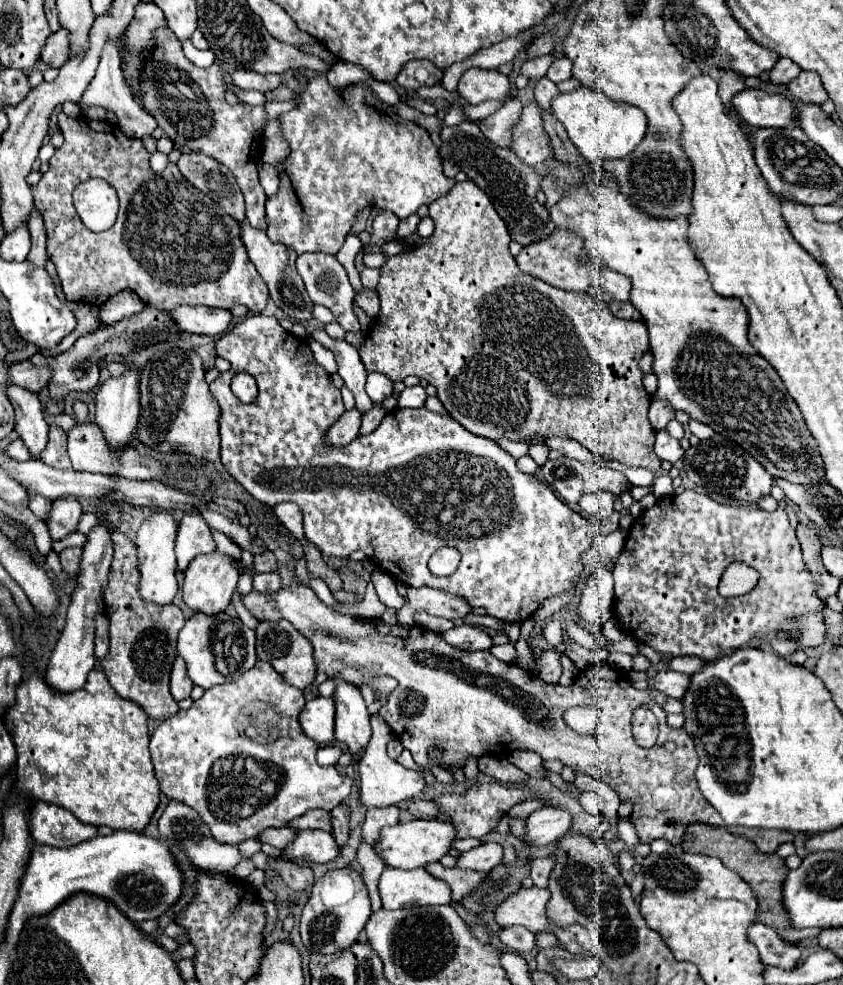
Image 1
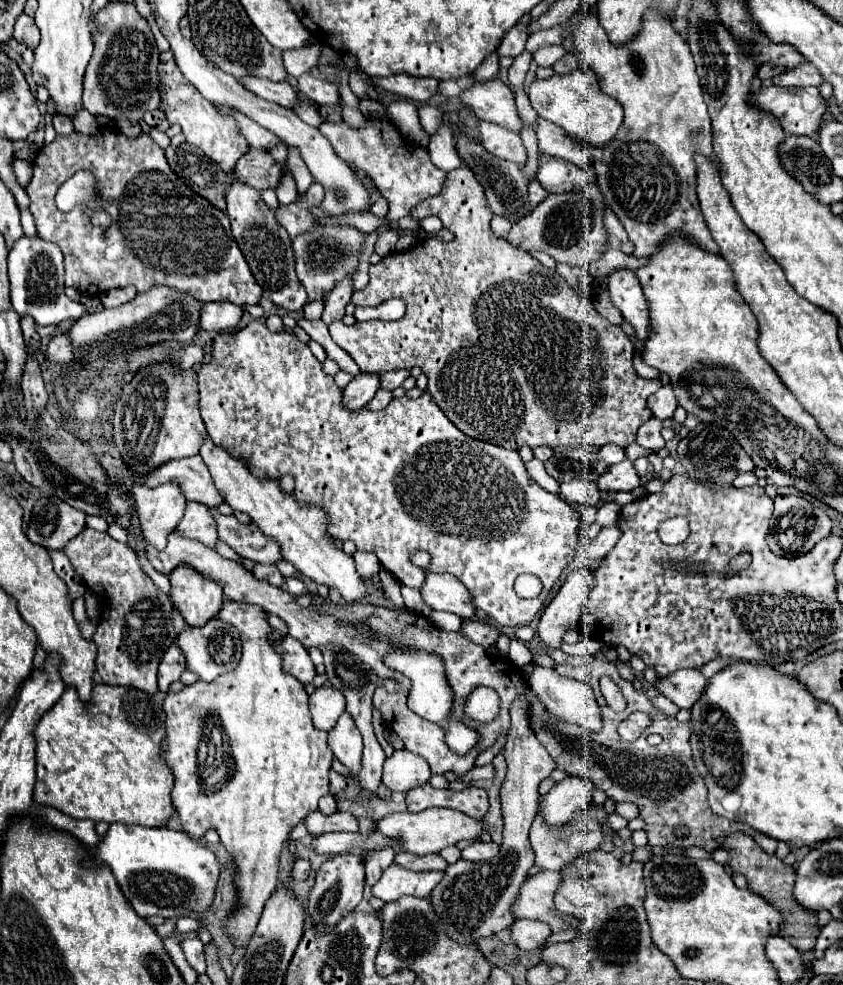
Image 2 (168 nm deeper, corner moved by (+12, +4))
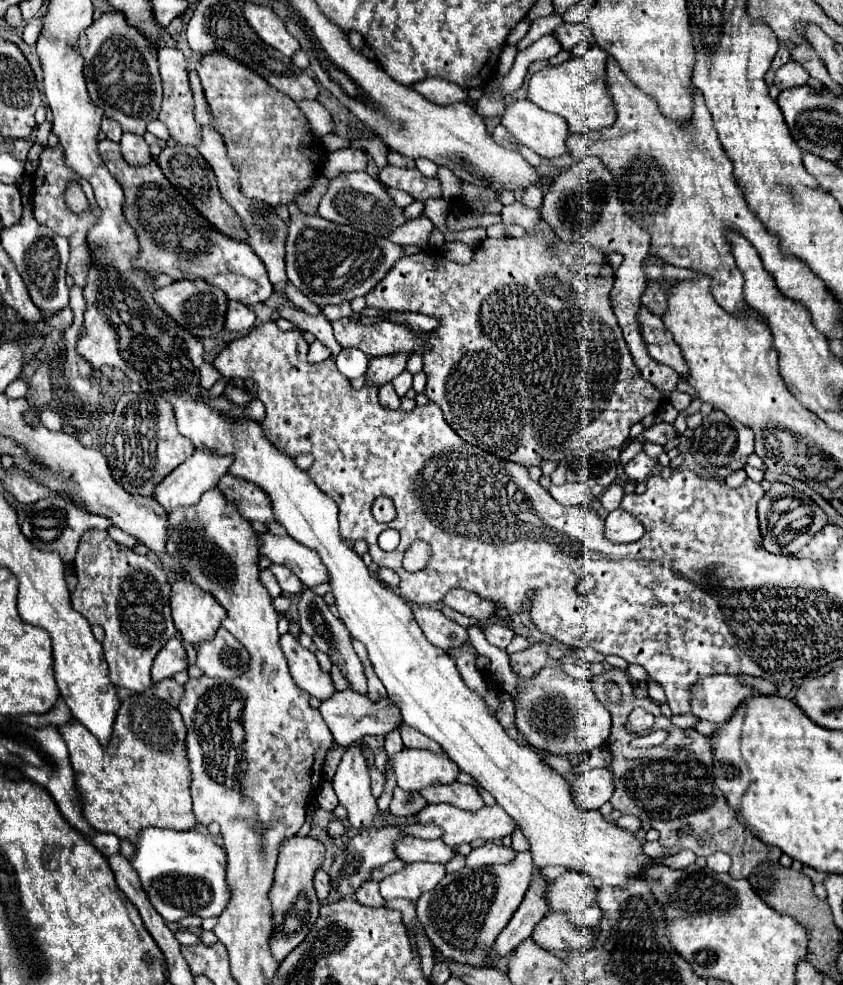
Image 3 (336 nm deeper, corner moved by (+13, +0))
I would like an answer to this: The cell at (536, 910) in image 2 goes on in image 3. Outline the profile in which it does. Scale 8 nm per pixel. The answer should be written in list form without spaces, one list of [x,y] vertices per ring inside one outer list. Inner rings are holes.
[[[564,872],[546,888],[548,910],[564,912],[574,926],[596,928],[600,924],[600,908],[596,904],[596,886],[580,872]]]

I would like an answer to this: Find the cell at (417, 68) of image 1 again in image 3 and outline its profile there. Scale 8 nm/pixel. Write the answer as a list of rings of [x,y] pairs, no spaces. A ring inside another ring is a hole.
[[[428,78],[422,82],[416,82],[412,86],[416,92],[420,92],[426,100],[434,104],[452,104],[452,102],[464,102],[468,98],[468,92],[452,82],[440,80],[440,78]]]

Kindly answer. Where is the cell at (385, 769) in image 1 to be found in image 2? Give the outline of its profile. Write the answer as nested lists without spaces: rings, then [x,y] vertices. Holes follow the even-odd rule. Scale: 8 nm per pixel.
[[[395,750],[393,756],[385,760],[383,766],[383,782],[393,792],[407,792],[417,788],[431,778],[431,768],[425,758],[409,752],[409,750]]]

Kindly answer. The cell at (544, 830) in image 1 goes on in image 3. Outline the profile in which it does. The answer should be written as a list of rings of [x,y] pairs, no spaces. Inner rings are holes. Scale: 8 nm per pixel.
[[[606,768],[582,772],[576,782],[572,782],[572,796],[580,810],[598,810],[610,800],[612,792],[612,774]]]

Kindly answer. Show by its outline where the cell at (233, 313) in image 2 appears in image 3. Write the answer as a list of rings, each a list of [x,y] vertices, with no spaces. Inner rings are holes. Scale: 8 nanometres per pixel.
[[[228,302],[226,318],[224,318],[224,330],[228,332],[244,332],[254,326],[254,312],[240,304],[240,302]]]

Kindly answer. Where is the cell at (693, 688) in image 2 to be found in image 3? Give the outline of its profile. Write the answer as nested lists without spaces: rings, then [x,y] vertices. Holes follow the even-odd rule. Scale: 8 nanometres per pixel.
[[[712,674],[706,678],[700,678],[690,694],[690,712],[696,718],[710,720],[720,724],[724,718],[728,718],[740,700],[752,696],[752,688],[740,684],[734,676],[728,674]]]

